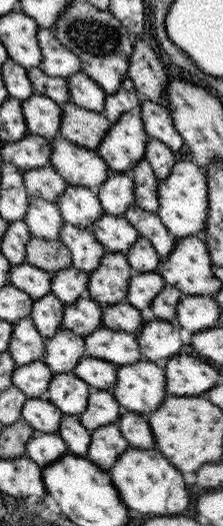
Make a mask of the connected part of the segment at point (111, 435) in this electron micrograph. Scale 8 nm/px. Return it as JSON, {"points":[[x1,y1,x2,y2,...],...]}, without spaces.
{"points":[[117,423,104,424,90,432,85,458,103,471,108,471,114,460,128,447,129,444,122,438]]}

